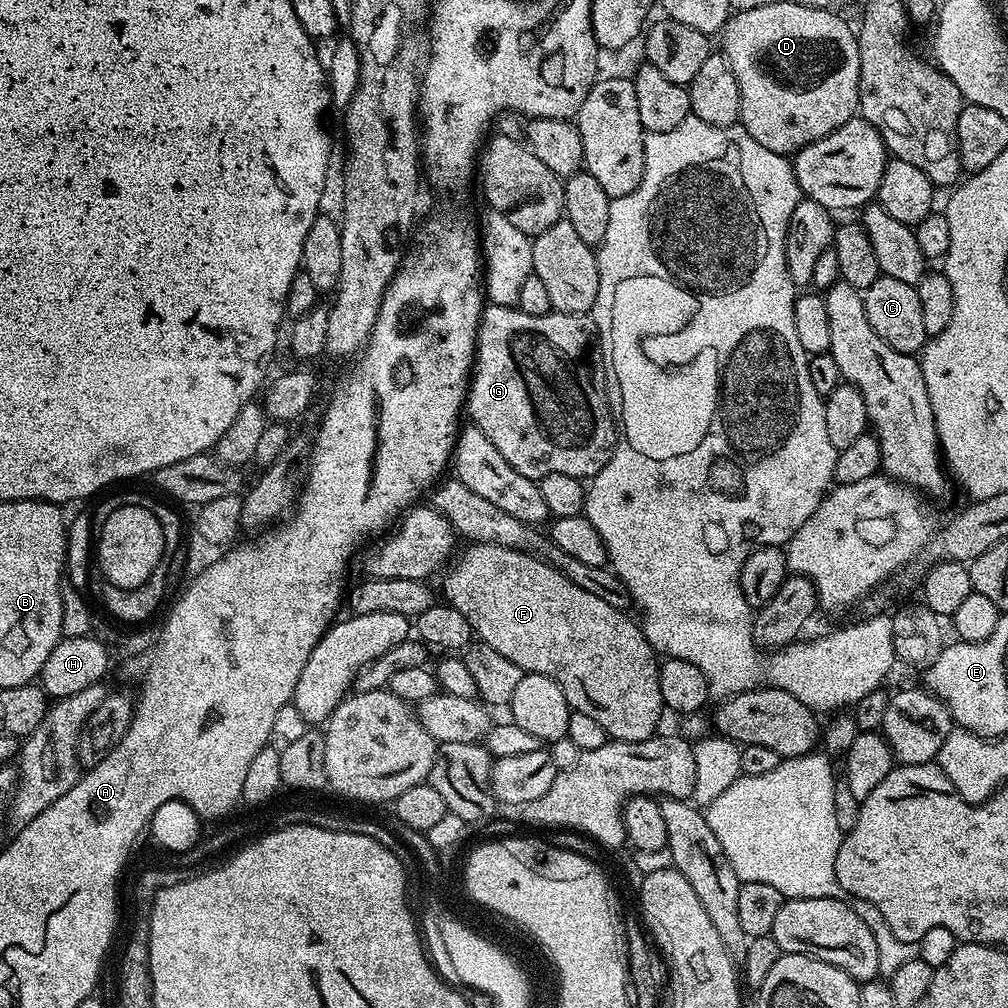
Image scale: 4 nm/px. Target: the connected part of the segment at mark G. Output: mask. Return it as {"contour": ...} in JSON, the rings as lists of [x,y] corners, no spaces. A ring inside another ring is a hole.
{"contour":[[[489,303],[480,316],[480,328],[476,331],[476,359],[472,366],[472,375],[468,385],[466,397],[466,416],[471,423],[475,424],[490,442],[498,449],[498,454],[518,470],[518,474],[526,474],[526,478],[540,481],[546,474],[570,474],[574,478],[587,481],[596,476],[606,462],[610,462],[612,451],[616,448],[618,439],[618,424],[614,419],[614,408],[608,405],[608,384],[604,381],[606,376],[606,356],[602,351],[602,340],[596,337],[597,321],[591,315],[579,312],[550,311],[541,316],[526,314],[517,307],[496,305]]]}

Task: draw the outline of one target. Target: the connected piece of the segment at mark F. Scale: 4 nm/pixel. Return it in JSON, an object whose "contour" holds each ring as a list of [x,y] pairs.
{"contour":[[[477,542],[469,543],[467,547],[443,573],[442,600],[465,616],[479,643],[510,658],[510,662],[525,674],[533,672],[554,678],[554,682],[562,686],[562,694],[566,694],[566,702],[573,712],[595,718],[612,740],[642,742],[657,735],[660,715],[666,712],[662,690],[658,686],[658,656],[644,637],[643,627],[637,621],[635,624],[627,616],[627,611],[610,606],[610,602],[602,602],[602,598],[582,590],[582,586],[566,578],[562,570],[530,552]]]}

